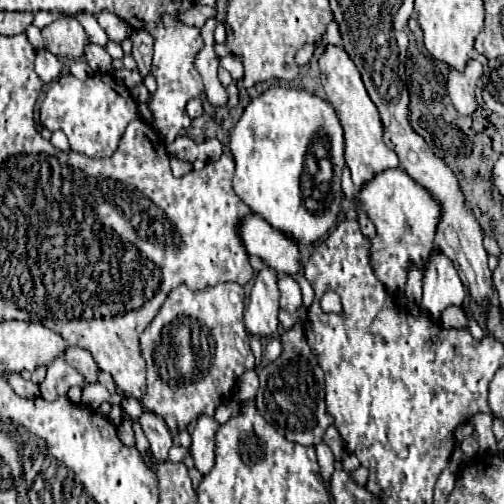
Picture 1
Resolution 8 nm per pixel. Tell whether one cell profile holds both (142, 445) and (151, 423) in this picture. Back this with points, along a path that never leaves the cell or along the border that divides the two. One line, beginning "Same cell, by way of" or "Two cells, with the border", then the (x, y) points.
Two cells, with the border (137, 420), (140, 425), (140, 429), (143, 429), (143, 432), (145, 433), (147, 440), (149, 441), (150, 451)

